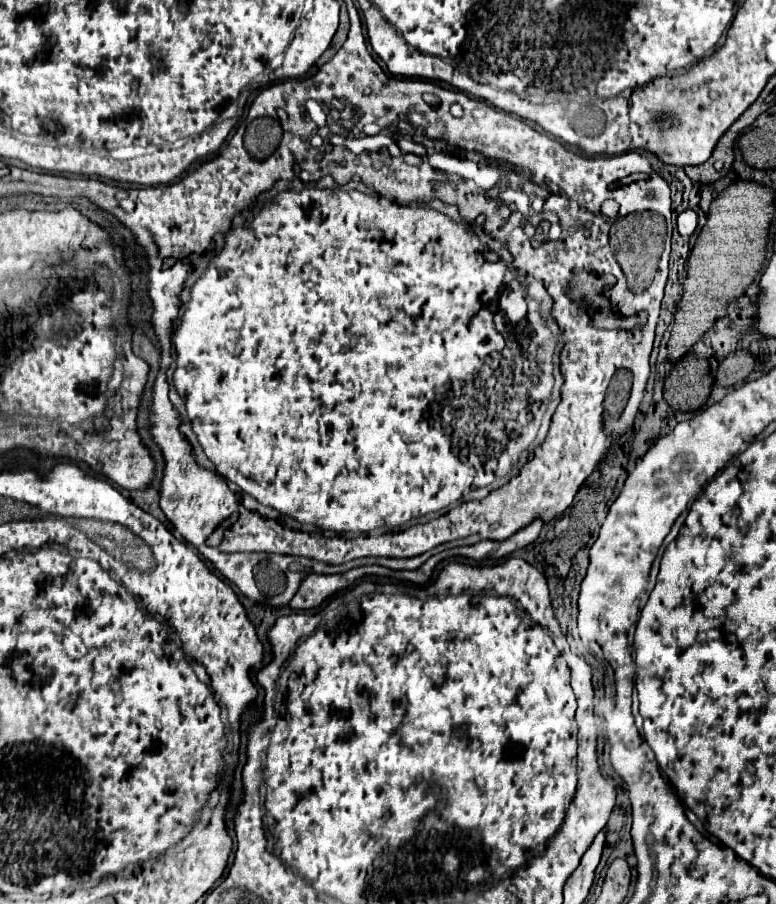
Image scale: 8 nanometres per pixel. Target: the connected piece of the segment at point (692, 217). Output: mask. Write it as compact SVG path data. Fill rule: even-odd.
M684 210L680 216L678 216L678 220L676 220L676 224L678 224L678 232L682 234L682 236L690 236L694 230L696 230L696 224L698 224L698 214L694 212L694 210Z

